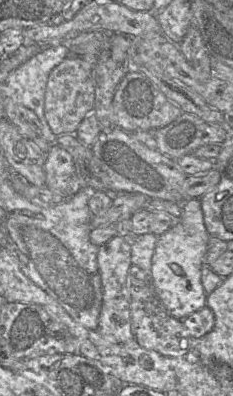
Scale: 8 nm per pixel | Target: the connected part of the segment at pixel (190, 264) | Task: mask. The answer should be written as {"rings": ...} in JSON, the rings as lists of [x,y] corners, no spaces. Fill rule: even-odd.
{"rings":[[[193,198],[182,203],[182,215],[179,222],[167,232],[159,236],[156,243],[151,262],[151,282],[161,304],[171,316],[178,318],[179,320],[183,320],[190,314],[197,312],[206,306],[208,295],[202,286],[201,268],[208,250],[209,239],[210,235],[204,224],[200,199]],[[172,263],[181,267],[183,270],[182,275],[176,275],[173,272],[170,266]]]}

